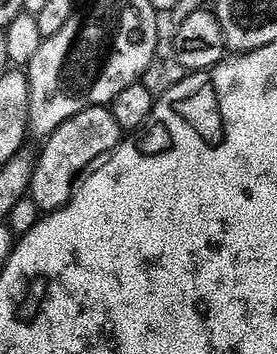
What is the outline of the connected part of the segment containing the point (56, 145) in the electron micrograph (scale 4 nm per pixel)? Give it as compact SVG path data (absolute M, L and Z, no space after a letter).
M109 106L88 108L78 116L64 121L48 135L45 140L46 148L43 149L38 163L36 159L36 166L30 176L29 198L34 199L42 213L61 211L74 198L80 176L109 157L123 138L124 132L120 125L116 125L116 117Z

